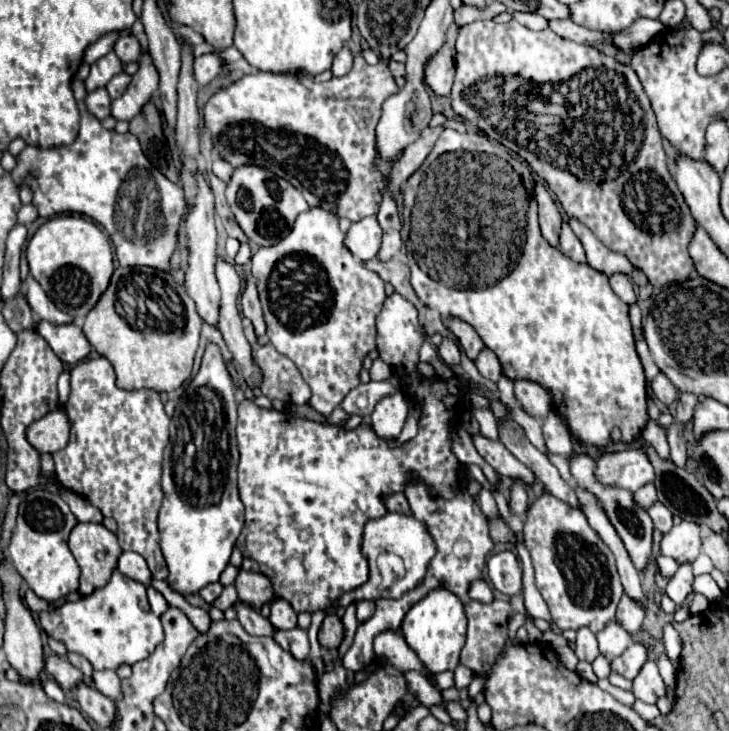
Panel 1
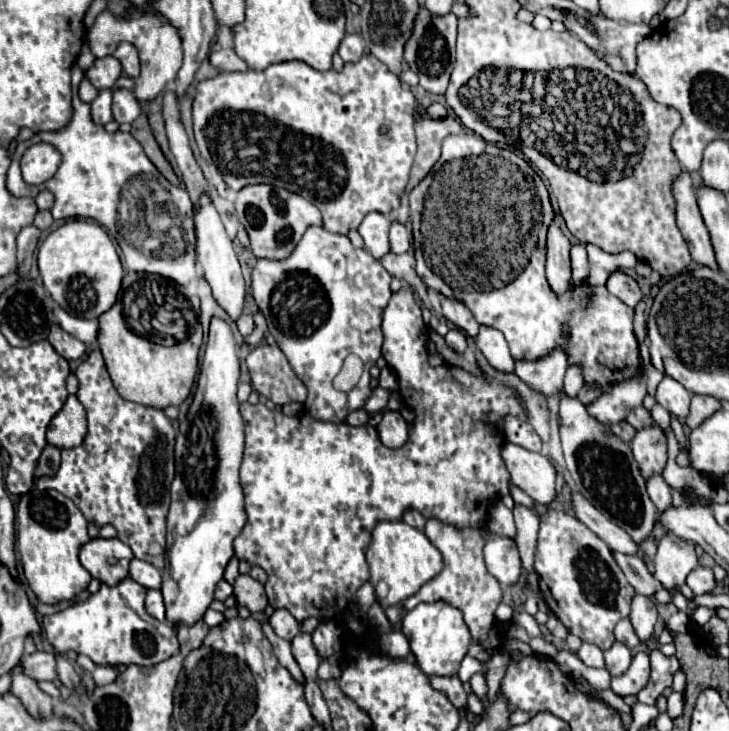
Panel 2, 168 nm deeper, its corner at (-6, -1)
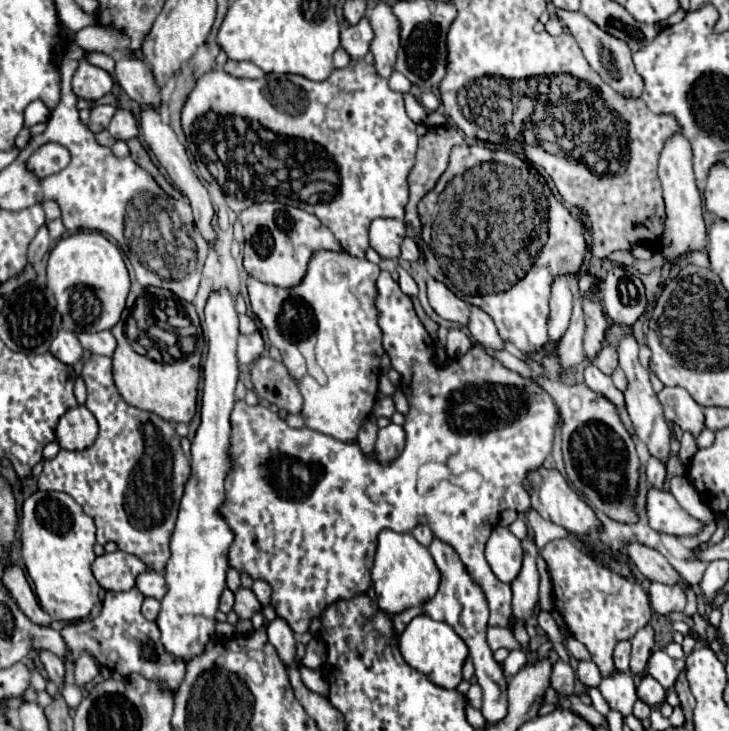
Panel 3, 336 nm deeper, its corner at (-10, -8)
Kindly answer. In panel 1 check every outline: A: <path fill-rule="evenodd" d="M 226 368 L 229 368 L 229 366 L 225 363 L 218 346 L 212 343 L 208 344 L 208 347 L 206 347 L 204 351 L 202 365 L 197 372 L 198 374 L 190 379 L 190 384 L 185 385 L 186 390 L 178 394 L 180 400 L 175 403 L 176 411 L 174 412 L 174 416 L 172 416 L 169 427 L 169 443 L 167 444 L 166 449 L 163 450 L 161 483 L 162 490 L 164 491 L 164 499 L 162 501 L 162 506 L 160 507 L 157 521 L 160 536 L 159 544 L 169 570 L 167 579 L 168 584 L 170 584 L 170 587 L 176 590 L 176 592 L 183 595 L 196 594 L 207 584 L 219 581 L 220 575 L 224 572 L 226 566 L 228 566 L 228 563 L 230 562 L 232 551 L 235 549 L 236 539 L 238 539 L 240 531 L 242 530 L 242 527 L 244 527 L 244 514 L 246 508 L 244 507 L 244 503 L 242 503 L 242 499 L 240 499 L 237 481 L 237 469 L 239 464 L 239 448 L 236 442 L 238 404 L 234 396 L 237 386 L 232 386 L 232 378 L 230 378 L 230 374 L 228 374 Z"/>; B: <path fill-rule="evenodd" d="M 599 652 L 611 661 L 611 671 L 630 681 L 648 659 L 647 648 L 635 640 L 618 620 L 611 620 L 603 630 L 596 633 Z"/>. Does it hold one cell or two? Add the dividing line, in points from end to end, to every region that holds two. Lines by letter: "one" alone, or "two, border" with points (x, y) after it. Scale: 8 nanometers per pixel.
A: one
B: two, border (634, 638), (621, 653), (610, 660)

